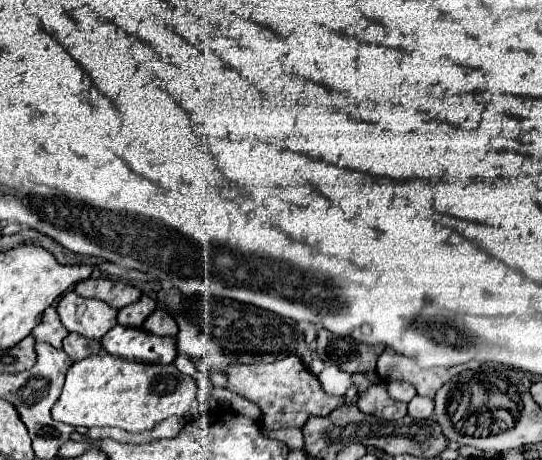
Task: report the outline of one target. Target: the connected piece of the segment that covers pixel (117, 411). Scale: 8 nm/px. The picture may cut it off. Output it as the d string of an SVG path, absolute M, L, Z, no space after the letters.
M107 352L87 356L75 362L51 414L55 420L71 426L117 426L127 432L151 430L157 422L169 416L185 418L195 400L197 384L191 376L181 376L173 364L143 364L129 362Z

